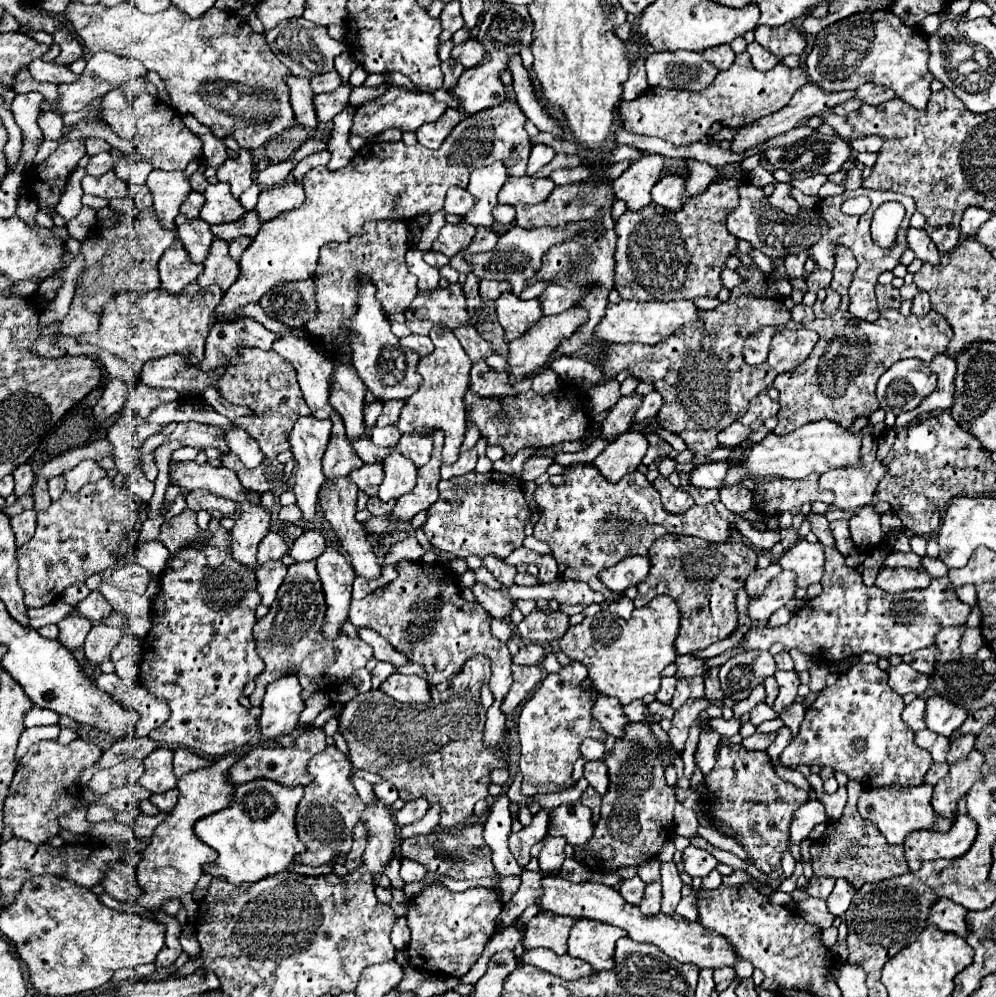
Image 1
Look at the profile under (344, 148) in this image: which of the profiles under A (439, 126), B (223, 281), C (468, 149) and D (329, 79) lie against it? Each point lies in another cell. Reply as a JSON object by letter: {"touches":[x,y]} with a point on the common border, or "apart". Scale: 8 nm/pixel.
{"A":"apart","B":"apart","C":{"touches":[343,166]},"D":"apart"}

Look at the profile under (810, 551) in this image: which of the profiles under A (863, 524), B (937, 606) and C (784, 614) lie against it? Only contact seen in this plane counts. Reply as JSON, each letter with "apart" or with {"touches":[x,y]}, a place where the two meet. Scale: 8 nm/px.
{"A":"apart","B":{"touches":[824,564]},"C":"apart"}

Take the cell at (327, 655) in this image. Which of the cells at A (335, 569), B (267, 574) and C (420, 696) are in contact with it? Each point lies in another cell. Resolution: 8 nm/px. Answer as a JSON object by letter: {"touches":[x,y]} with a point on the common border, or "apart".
{"A":{"touches":[324,604]},"B":{"touches":[278,587]},"C":"apart"}

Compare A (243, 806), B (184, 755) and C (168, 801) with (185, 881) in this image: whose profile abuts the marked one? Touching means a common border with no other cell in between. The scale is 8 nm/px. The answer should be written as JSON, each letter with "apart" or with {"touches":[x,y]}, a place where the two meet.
{"A":{"touches":[203,841]},"B":{"touches":[197,768]},"C":{"touches":[176,801]}}

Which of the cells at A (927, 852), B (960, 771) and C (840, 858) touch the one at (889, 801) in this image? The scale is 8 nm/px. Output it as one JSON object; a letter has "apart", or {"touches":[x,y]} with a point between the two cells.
{"A":{"touches":[926,829]},"B":{"touches":[936,811]},"C":{"touches":[879,830]}}

